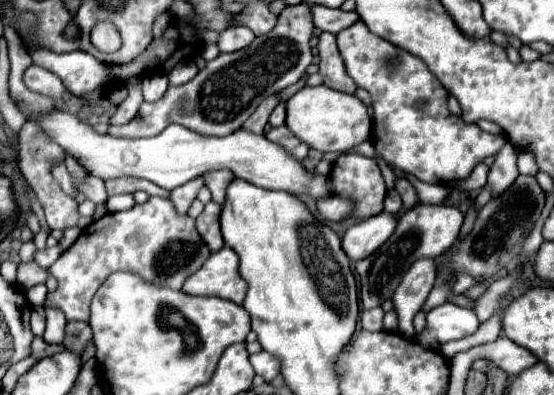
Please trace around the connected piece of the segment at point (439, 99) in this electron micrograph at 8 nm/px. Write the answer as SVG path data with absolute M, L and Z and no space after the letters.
M363 21L353 23L351 27L337 33L337 47L341 47L341 57L349 77L361 87L367 89L373 99L373 135L371 143L377 155L391 167L403 173L415 175L425 183L449 183L453 179L465 179L473 171L477 163L481 163L487 155L495 155L503 145L503 135L491 135L481 131L477 125L465 123L461 117L455 117L447 109L447 89L439 83L439 79L429 71L429 67L415 55L405 49L373 35Z

